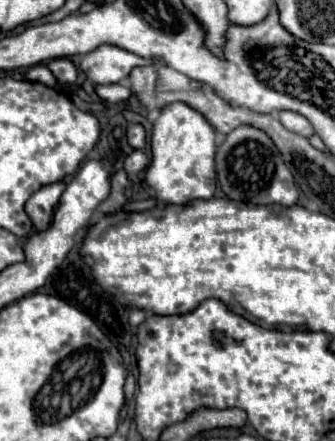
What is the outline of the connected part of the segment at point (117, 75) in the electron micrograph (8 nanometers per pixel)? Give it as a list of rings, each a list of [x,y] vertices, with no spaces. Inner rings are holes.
[[[100,45],[86,53],[80,61],[80,69],[96,85],[112,85],[128,79],[134,67],[142,67],[146,61],[116,45]]]

